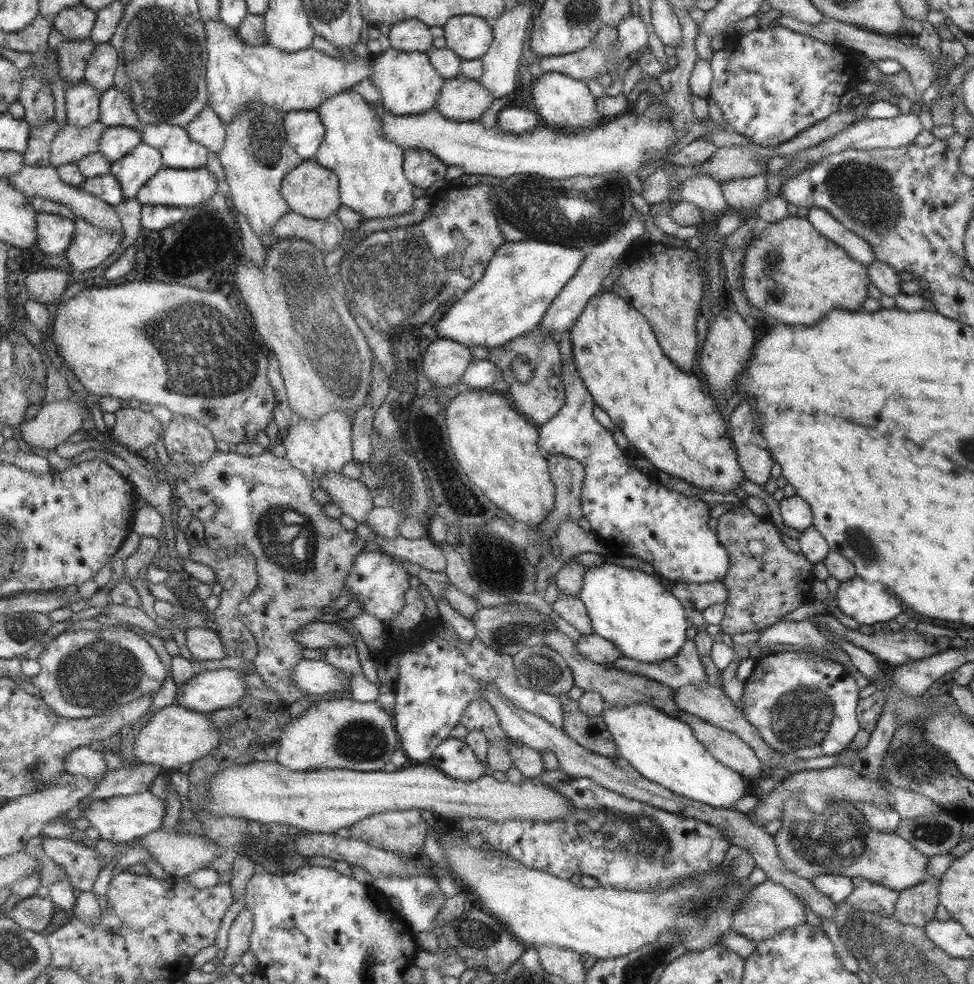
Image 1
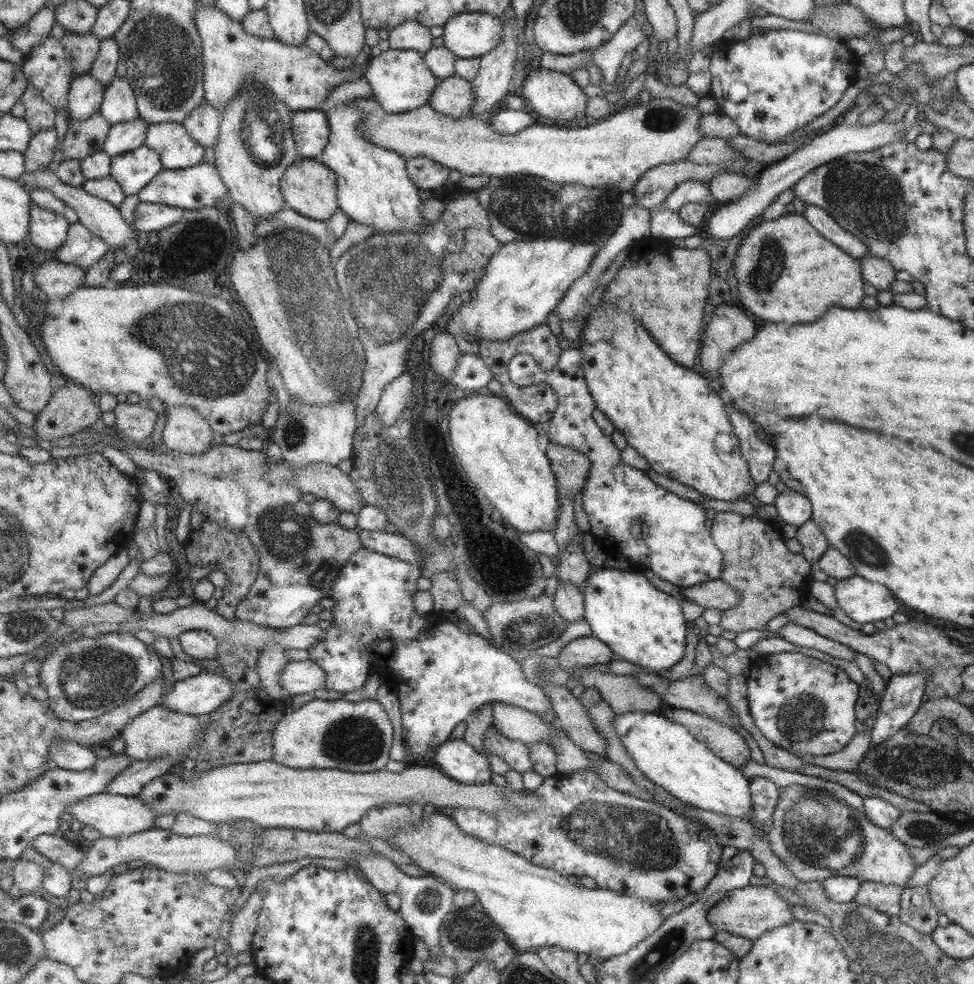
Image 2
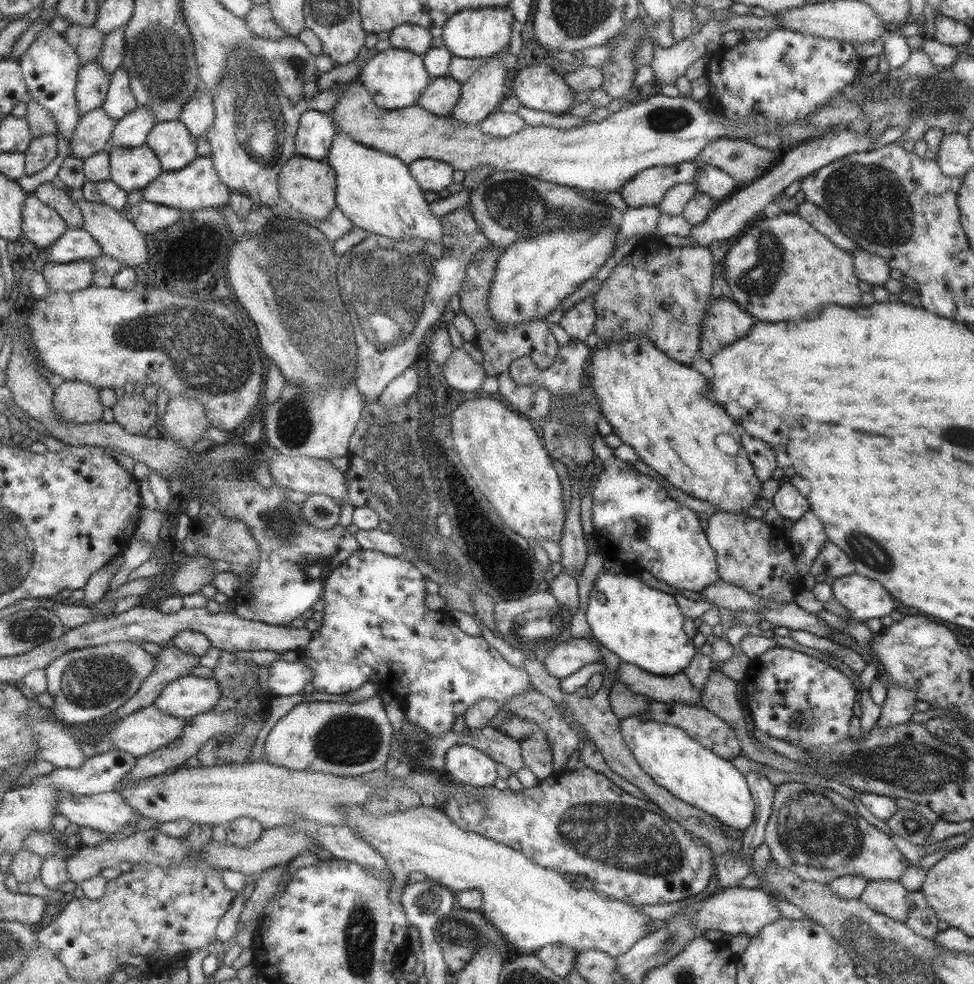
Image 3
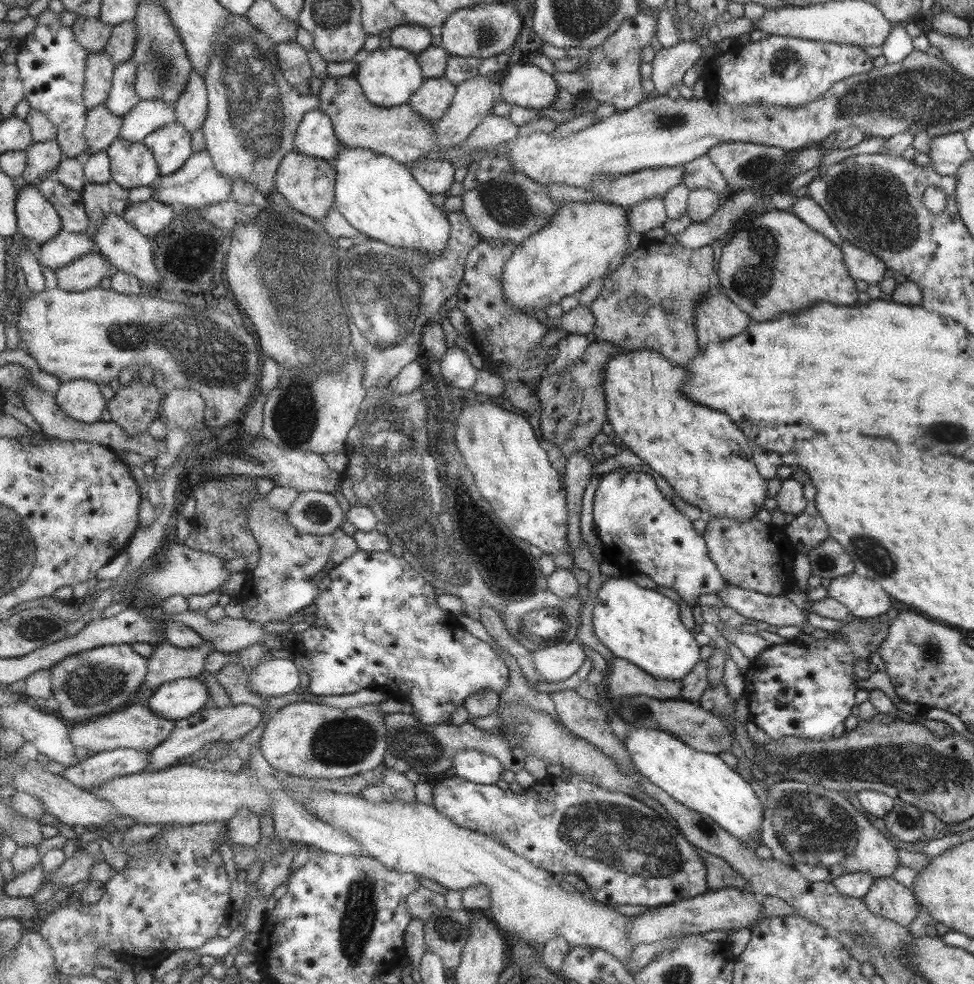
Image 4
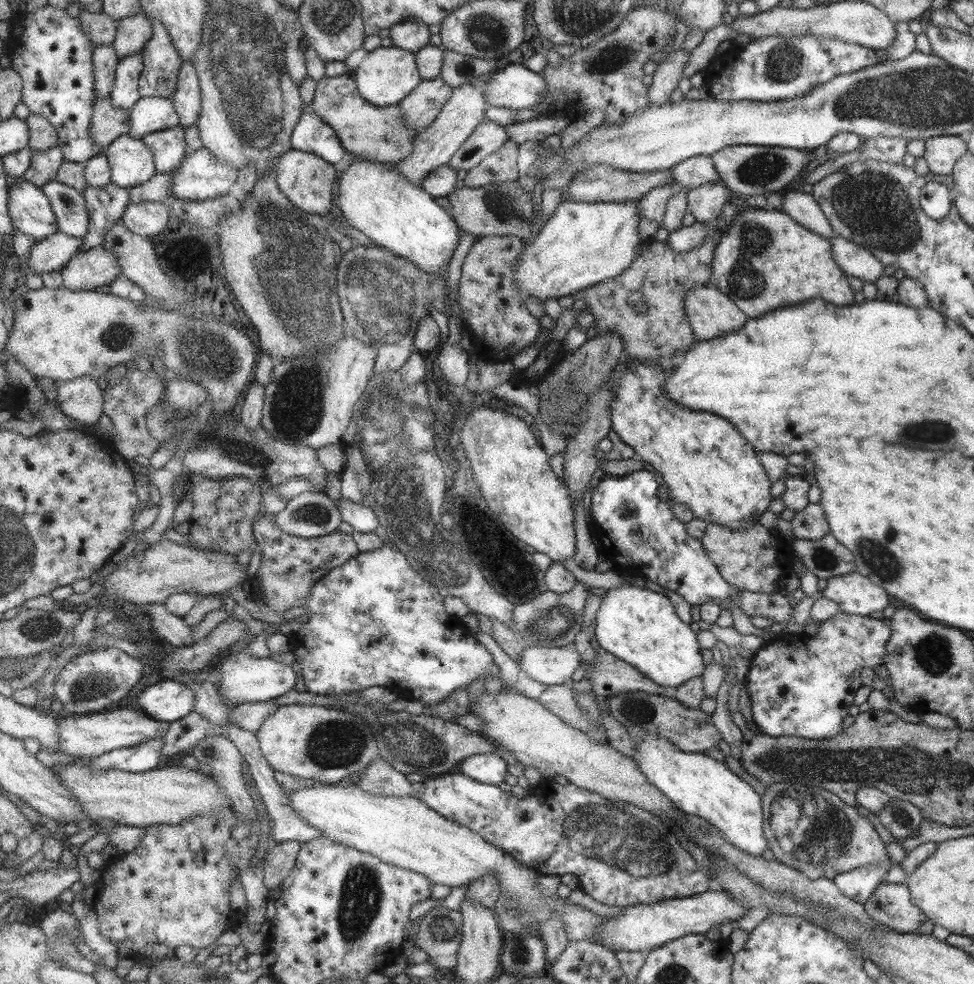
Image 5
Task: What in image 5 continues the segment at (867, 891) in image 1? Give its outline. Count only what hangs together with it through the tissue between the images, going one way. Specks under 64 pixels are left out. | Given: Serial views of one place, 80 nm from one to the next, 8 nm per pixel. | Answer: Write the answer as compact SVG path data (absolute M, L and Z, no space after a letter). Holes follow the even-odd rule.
M882 881L864 906L871 920L895 933L916 932L926 921L926 915L911 903L909 888L901 883Z

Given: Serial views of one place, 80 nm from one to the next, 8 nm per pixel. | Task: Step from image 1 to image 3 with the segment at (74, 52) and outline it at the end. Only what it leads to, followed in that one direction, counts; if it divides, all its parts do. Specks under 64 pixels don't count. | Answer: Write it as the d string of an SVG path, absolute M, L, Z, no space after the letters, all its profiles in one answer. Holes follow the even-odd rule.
M71 25L65 34L68 41L77 47L82 58L82 66L97 61L98 56L103 52L106 34L95 26Z

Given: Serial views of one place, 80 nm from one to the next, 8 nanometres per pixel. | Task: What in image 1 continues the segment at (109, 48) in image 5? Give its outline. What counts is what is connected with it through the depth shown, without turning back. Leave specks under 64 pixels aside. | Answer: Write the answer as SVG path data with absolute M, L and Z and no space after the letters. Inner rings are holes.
M86 79L73 83L65 92L67 124L89 126L100 119L102 93Z

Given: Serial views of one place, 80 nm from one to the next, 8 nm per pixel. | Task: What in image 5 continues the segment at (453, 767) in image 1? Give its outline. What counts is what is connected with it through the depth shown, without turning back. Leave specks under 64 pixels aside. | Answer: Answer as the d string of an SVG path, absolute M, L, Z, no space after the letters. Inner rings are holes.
M475 754L467 757L463 759L459 770L459 773L477 782L490 783L495 786L504 782L508 773L506 762L503 762L503 759L497 754Z

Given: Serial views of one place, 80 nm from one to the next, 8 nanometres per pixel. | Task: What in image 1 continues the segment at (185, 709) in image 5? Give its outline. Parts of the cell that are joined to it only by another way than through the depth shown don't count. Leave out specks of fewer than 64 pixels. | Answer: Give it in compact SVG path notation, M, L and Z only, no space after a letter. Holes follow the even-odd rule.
M201 670L192 680L178 687L178 705L189 710L213 713L235 706L245 698L245 683L235 670Z

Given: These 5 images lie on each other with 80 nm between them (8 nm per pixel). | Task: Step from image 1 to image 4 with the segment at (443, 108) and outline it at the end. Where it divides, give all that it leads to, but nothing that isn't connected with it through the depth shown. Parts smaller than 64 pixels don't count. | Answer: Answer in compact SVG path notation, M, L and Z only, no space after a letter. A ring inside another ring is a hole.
M444 76L428 78L407 104L413 107L414 113L420 118L436 123L446 112L455 92L456 87Z

